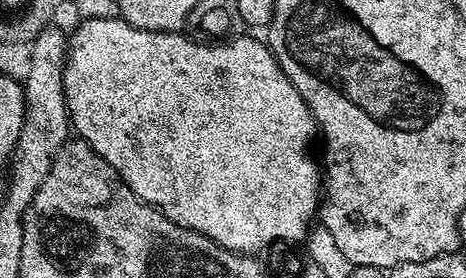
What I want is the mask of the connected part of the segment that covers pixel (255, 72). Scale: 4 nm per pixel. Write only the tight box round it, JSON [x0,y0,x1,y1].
[65,18,319,256]

